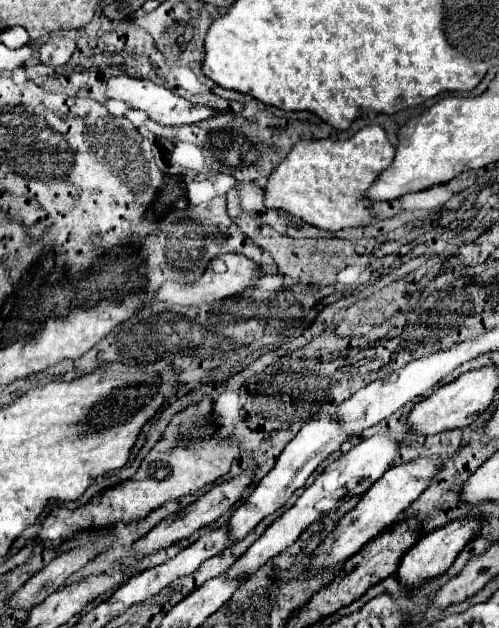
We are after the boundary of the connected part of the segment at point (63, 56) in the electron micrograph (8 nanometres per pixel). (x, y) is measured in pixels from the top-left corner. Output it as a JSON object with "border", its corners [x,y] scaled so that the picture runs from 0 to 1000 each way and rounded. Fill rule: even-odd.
{"border":[[[102,51],[102,57],[78,73],[78,96],[98,105],[130,102],[150,83],[150,64],[130,61],[122,51]]]}

